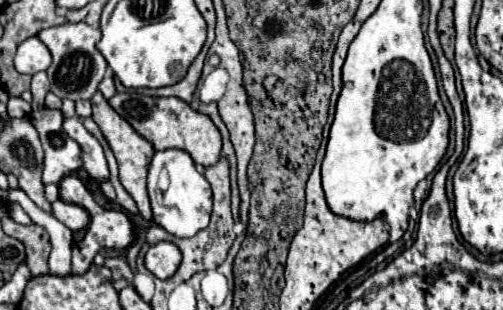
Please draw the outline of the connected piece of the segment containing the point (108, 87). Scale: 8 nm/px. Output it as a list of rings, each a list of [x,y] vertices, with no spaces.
[[[107,71],[107,75],[105,75],[105,79],[101,81],[101,85],[99,85],[99,91],[107,97],[107,99],[111,99],[117,91],[115,91],[115,83],[113,83],[113,73],[111,71]]]

